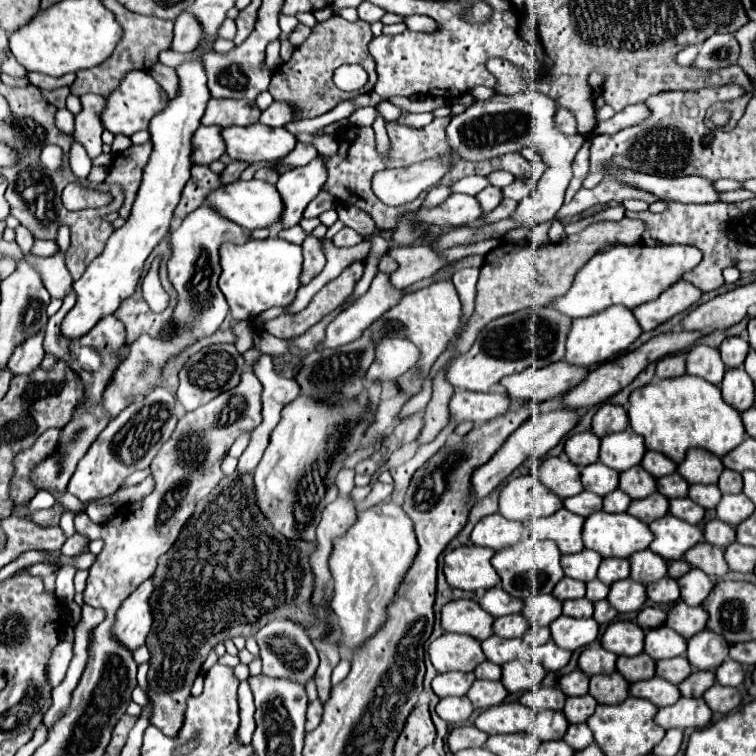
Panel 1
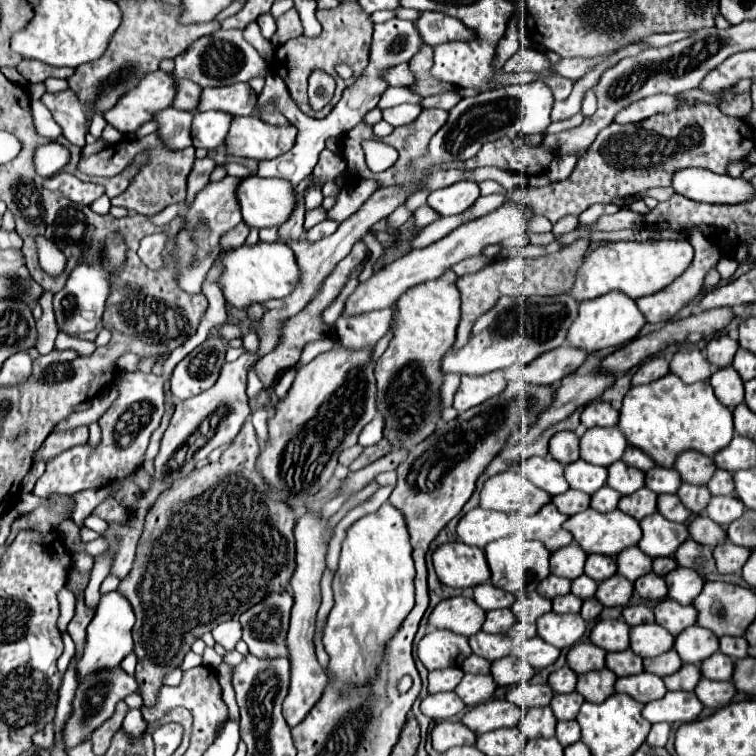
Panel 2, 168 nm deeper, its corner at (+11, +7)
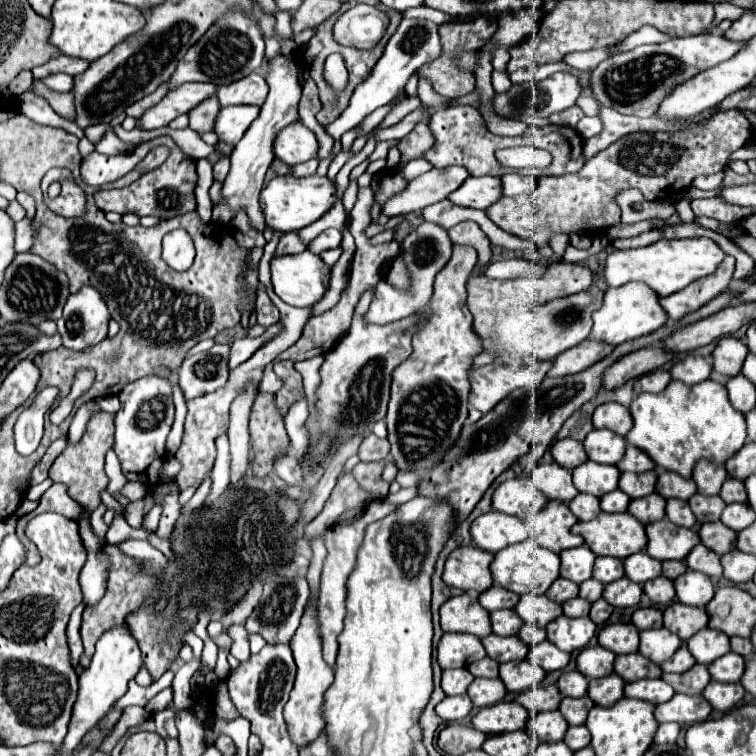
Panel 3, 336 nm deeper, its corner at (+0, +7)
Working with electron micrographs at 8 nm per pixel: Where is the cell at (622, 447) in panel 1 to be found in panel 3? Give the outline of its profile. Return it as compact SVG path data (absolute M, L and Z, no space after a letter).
M592 429L584 439L584 449L592 461L616 465L624 455L626 441L608 429Z

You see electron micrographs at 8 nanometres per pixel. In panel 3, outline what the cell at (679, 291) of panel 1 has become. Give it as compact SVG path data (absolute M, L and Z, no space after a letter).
M726 257L724 263L720 263L720 267L712 275L700 277L698 281L690 283L686 289L662 297L660 303L668 311L670 319L678 321L684 315L706 305L716 295L724 293L732 281L732 273L734 273L734 257Z

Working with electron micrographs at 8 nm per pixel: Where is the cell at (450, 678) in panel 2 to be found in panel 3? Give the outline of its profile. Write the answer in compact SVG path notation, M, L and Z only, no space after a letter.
M446 669L442 671L442 689L446 695L462 695L466 693L468 685L474 681L468 669Z

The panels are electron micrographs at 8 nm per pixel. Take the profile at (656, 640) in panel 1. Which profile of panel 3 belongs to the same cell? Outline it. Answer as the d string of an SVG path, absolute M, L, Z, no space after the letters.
M646 629L640 631L640 649L638 653L644 655L646 659L652 659L652 663L660 665L668 661L676 649L682 645L680 637L670 633L668 629Z

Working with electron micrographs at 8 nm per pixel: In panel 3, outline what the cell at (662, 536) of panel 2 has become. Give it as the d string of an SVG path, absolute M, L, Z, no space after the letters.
M668 519L648 523L646 525L646 535L648 535L648 555L652 555L658 561L668 561L676 559L682 561L696 543L700 543L700 537L696 531L678 527Z

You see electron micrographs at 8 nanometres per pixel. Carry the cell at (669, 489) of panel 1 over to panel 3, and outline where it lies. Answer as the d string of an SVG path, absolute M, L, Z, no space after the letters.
M660 471L658 483L656 483L656 493L660 493L664 499L684 499L688 501L694 493L698 491L696 483L692 479L684 479L678 473L670 471Z

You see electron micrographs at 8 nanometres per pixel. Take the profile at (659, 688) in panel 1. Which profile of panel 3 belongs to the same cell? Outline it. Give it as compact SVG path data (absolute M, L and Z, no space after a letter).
M640 679L634 683L626 683L624 695L632 697L632 699L648 701L652 705L660 705L674 697L674 689L668 683L664 683L662 679Z

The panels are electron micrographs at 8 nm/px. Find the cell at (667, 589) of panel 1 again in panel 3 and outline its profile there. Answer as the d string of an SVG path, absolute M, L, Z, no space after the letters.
M656 577L648 583L644 583L644 593L650 597L654 605L670 605L674 601L674 585L670 579Z

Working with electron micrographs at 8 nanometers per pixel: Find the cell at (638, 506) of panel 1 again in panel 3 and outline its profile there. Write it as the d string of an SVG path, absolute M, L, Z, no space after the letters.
M652 493L648 497L632 499L628 505L628 513L632 513L642 525L648 525L652 521L660 521L666 513L666 499L658 493Z

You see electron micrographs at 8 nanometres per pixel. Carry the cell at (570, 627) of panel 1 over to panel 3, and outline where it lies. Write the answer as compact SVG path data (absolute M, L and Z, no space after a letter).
M560 615L552 623L548 623L546 631L548 631L550 643L554 643L558 649L566 653L572 653L588 645L588 641L594 637L596 625L592 623L590 617L570 619L566 615Z

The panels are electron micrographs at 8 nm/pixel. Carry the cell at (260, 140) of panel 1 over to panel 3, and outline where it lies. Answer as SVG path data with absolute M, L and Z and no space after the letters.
M296 121L280 131L274 143L274 153L288 165L318 159L318 139L310 129L302 125L302 121Z

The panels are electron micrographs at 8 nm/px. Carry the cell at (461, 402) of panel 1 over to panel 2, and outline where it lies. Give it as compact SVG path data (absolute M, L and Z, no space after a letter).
M493 371L489 375L479 375L479 377L463 375L461 377L461 385L459 385L457 393L455 393L453 407L459 413L467 411L467 409L471 409L475 405L485 403L493 395L499 395L506 387L507 381L505 381L501 371Z

